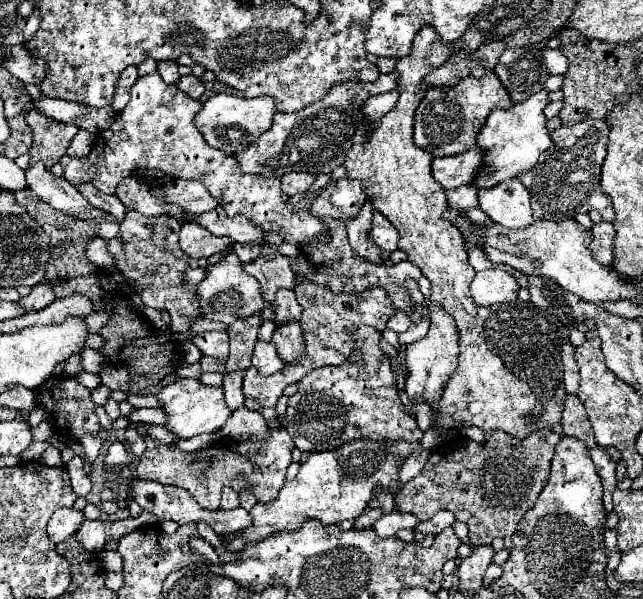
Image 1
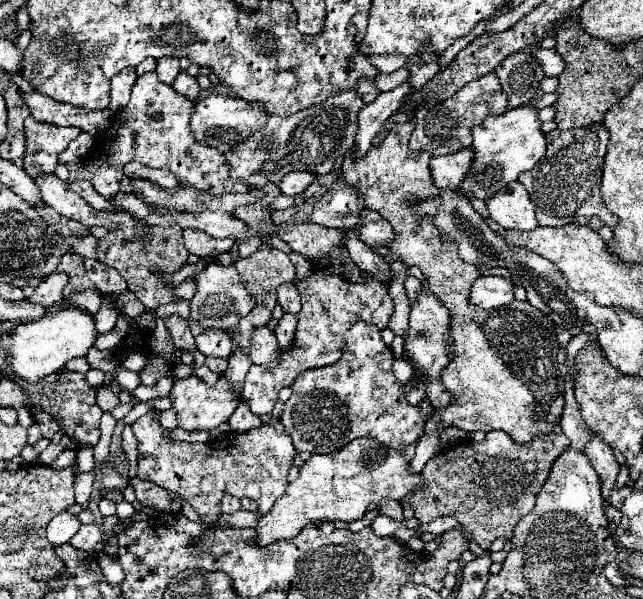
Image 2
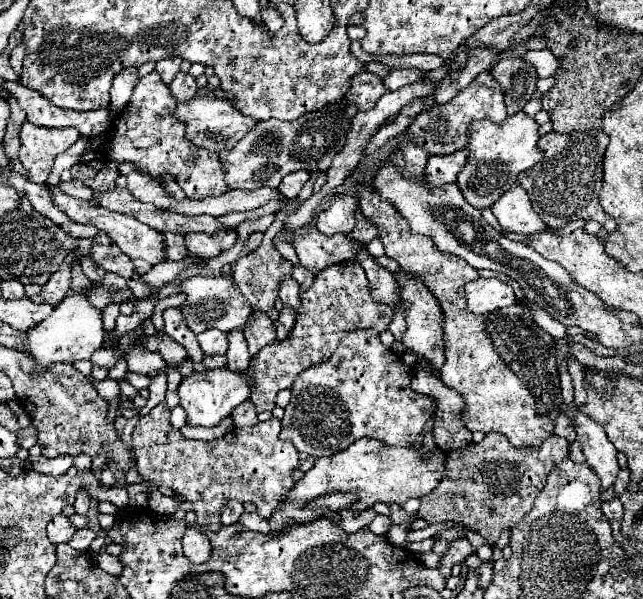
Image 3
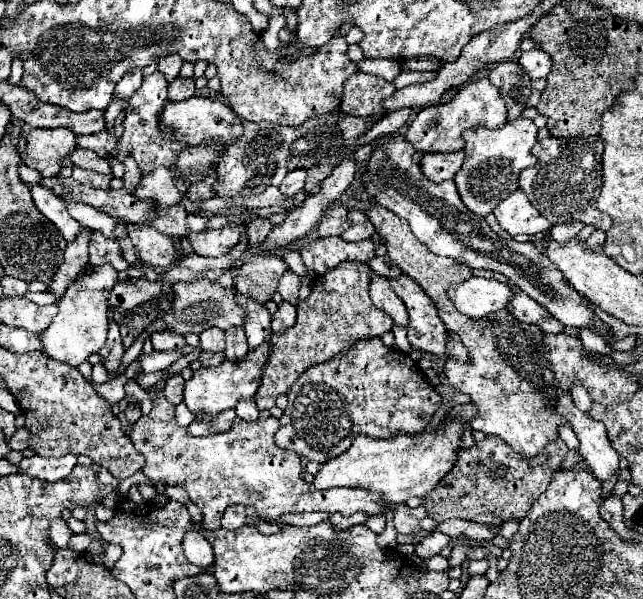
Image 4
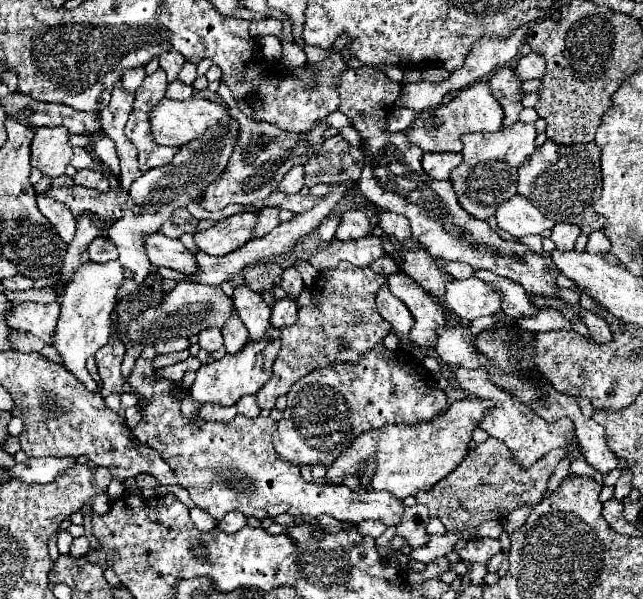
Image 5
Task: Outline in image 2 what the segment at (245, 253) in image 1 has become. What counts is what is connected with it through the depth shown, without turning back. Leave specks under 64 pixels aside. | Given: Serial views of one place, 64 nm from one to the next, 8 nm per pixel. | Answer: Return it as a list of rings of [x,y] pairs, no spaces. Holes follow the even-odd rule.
[[[248,236],[240,246],[238,246],[238,256],[248,258],[252,252],[256,252],[256,248],[262,244],[260,236]]]

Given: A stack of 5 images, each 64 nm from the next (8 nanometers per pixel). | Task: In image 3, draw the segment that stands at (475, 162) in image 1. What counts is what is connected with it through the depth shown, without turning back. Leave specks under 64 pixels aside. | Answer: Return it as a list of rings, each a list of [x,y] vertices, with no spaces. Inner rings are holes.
[[[458,150],[448,156],[430,156],[424,170],[424,174],[428,172],[428,178],[426,178],[428,184],[442,186],[446,182],[456,182],[458,172],[466,164],[466,156],[468,156],[468,150]]]

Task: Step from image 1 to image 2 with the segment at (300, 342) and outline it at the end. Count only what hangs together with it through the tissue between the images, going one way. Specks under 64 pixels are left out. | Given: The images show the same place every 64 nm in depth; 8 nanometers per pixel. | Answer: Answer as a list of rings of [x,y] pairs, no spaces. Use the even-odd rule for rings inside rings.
[[[290,312],[284,314],[284,316],[280,318],[280,322],[278,322],[276,330],[274,330],[280,348],[286,350],[286,348],[292,344],[292,340],[294,340],[294,332],[296,332],[296,324],[298,324],[298,320],[296,320],[296,316],[292,316]]]

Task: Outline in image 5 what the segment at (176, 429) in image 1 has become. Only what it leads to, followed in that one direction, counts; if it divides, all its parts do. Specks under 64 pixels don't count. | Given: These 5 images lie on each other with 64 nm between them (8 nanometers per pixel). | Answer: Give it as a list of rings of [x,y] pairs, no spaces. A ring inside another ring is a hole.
[[[270,326],[262,340],[248,340],[238,354],[226,354],[222,360],[204,364],[196,372],[196,380],[190,388],[192,398],[202,404],[216,402],[220,406],[234,406],[242,396],[256,394],[268,382],[278,352],[280,352],[280,330]]]

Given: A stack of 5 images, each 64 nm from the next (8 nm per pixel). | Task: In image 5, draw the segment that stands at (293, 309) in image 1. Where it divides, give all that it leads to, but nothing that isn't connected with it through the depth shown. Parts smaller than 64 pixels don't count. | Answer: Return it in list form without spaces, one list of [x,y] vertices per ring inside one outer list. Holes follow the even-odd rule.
[[[292,266],[292,268],[286,268],[284,274],[282,274],[282,282],[280,282],[280,286],[288,292],[288,298],[296,300],[298,294],[304,290],[304,282],[302,282],[300,272],[298,272],[294,266]]]

